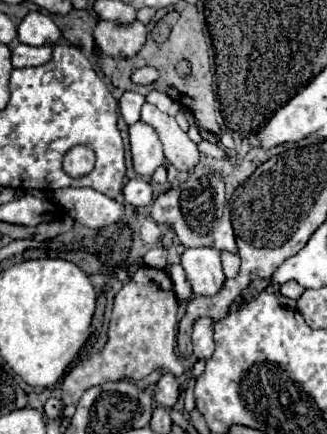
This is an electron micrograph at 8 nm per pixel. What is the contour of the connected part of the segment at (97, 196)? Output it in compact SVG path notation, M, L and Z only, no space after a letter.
M89 187L57 189L51 193L51 199L57 205L61 205L73 221L77 221L85 227L91 227L91 229L101 229L101 227L113 225L125 213L123 205L117 199L111 199Z

